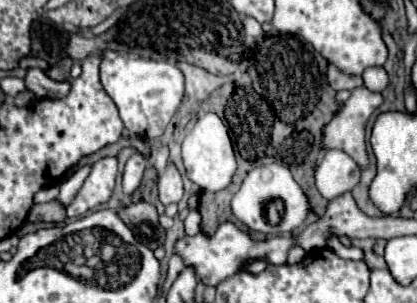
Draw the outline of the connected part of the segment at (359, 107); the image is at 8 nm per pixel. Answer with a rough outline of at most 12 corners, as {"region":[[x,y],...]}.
{"region":[[365,86],[323,128],[323,146],[367,166],[365,124],[383,102]]}

